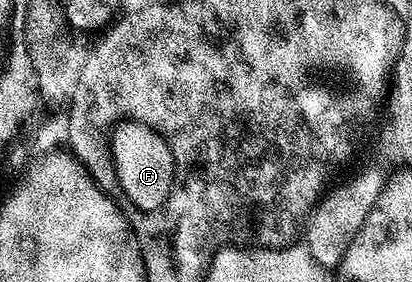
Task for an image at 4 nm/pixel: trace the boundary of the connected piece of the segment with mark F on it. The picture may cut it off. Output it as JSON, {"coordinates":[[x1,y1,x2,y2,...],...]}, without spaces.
{"coordinates":[[122,120,111,131,113,167,121,185,121,194,130,207,146,212,160,211,173,190,173,153,168,148,145,150,147,131,141,122]]}

